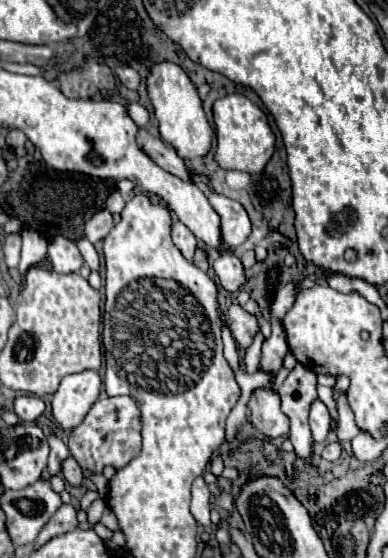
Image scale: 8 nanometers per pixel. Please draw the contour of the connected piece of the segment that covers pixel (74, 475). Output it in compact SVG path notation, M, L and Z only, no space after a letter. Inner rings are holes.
M68 456L64 462L62 462L62 474L64 474L64 478L66 478L66 482L70 482L72 486L80 486L80 482L82 482L82 468L78 466L78 462L72 458L72 456Z

